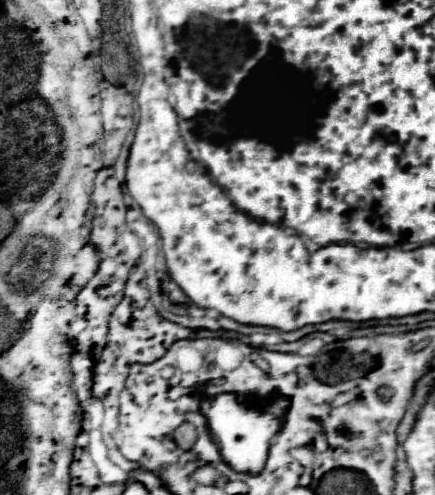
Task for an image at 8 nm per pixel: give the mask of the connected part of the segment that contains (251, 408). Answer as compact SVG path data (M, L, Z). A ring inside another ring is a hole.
M220 394L216 398L204 398L200 410L208 418L208 426L220 442L222 458L238 472L260 472L260 468L264 468L264 460L268 458L270 438L280 430L280 414L286 406L288 398L280 394L266 402L248 402L248 406L240 404L232 394Z

